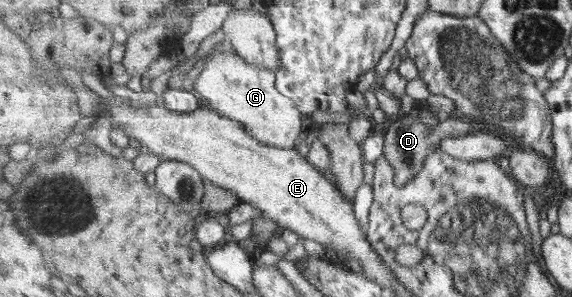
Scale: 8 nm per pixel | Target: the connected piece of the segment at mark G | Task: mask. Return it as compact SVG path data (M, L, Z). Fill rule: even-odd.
M213 51L205 59L202 71L193 82L202 102L220 116L241 122L259 142L272 147L293 149L303 128L304 115L296 102L276 86L276 72L251 64L237 52Z

